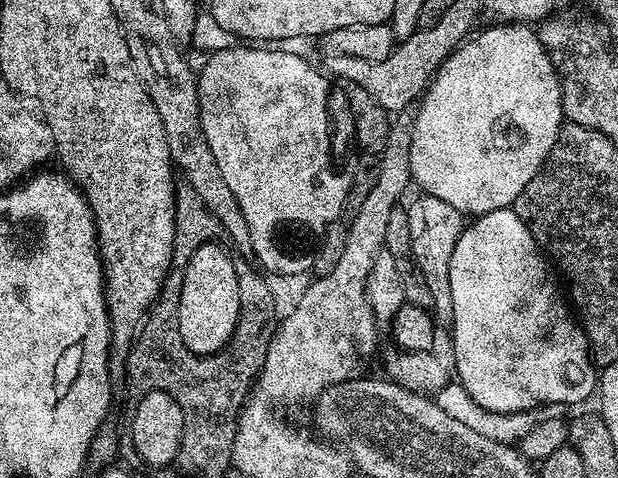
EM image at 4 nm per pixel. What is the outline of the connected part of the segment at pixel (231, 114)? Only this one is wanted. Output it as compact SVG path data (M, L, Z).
M236 46L218 52L208 53L204 57L205 65L199 68L196 73L197 97L199 98L199 110L201 111L201 121L203 122L203 134L207 134L207 146L211 146L211 154L215 154L215 163L219 165L219 174L223 174L223 179L227 182L227 187L231 189L231 194L235 194L235 202L239 202L239 210L243 210L243 218L247 218L247 226L251 234L251 252L257 255L257 260L269 272L274 272L277 276L297 276L301 271L306 271L307 264L293 257L292 251L275 250L275 243L271 242L271 234L274 233L274 225L286 218L293 220L308 221L312 230L321 230L334 223L338 219L344 208L347 208L347 197L349 195L349 185L342 181L331 170L328 163L326 147L326 103L331 98L329 92L330 81L326 73L320 67L308 64L297 52L280 52L277 46Z

